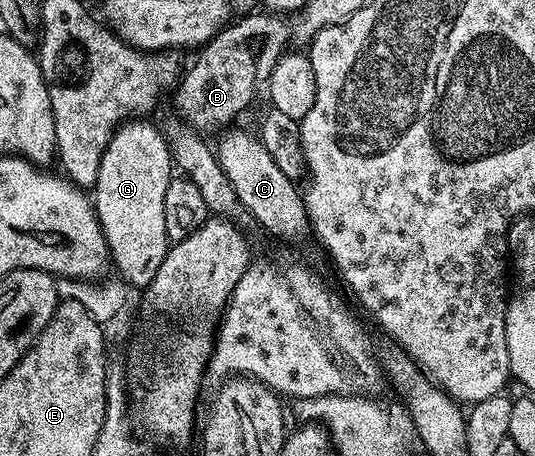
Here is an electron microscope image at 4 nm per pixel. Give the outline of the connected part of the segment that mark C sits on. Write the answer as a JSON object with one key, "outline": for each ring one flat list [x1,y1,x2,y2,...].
{"outline":[[224,129,218,135,217,157,225,176,229,176,229,184,233,184,233,192,237,192,248,214,275,238,299,238,308,233,307,210,303,207,300,187,295,187,293,179,277,168,254,133,235,129]]}

